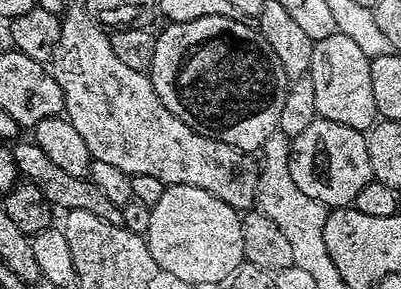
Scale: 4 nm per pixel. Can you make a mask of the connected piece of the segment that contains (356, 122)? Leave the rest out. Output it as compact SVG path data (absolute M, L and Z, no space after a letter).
M335 33L314 43L312 64L308 77L316 92L316 115L348 128L367 131L379 121L376 100L372 97L372 68L370 58L348 36Z

